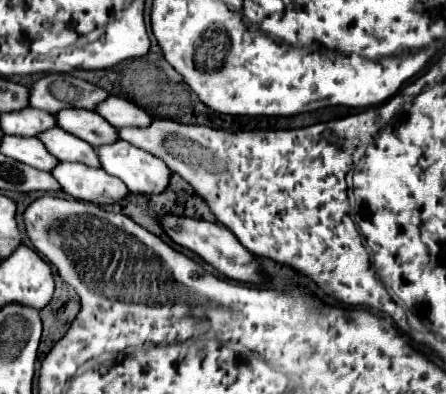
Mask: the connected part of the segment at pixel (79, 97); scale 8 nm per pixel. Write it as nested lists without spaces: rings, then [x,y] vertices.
[[[46,74],[30,88],[30,106],[56,114],[62,108],[88,108],[94,110],[100,100],[108,96],[106,90],[74,78],[70,74]]]

